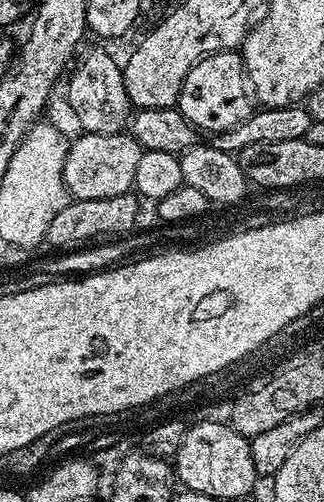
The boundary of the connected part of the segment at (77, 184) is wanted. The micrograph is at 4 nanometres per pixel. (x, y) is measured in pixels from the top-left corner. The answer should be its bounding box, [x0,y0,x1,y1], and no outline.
[62,132,144,199]

